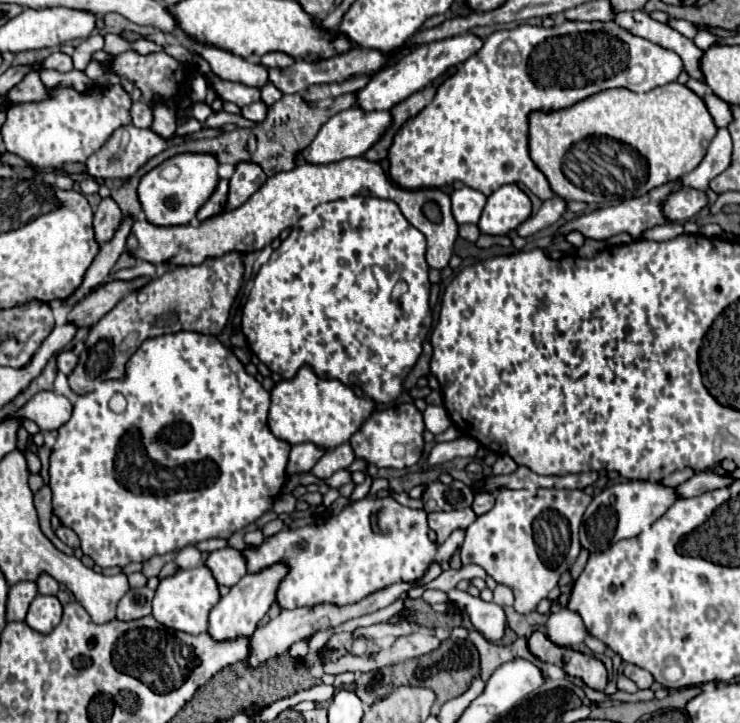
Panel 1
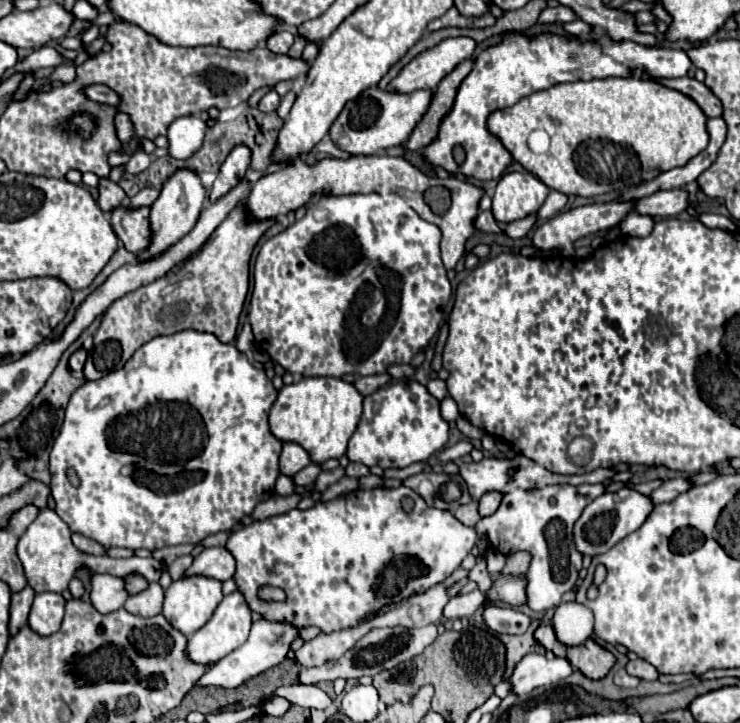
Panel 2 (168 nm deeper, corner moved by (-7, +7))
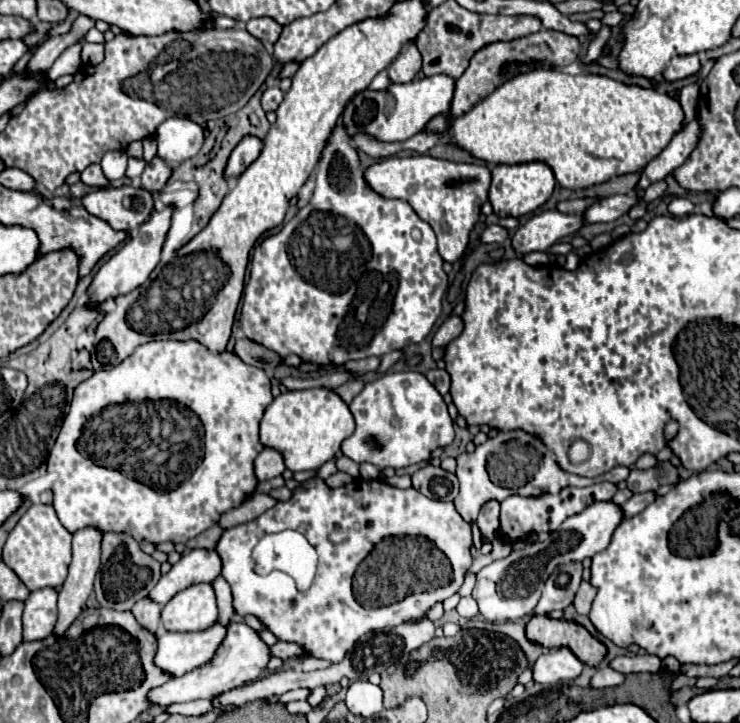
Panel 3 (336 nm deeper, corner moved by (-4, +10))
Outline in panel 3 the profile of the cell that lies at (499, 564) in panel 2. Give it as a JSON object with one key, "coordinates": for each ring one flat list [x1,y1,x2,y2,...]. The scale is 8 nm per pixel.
{"coordinates":[[487,502,483,504,477,524,481,528,481,536,483,536,483,544,481,544,481,552,489,554,493,546,491,542,497,538,497,528,499,528,499,502]]}

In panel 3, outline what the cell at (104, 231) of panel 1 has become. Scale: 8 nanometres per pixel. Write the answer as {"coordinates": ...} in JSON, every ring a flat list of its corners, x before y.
{"coordinates":[[89,164,89,168,85,168,81,172,81,182,85,182,87,186,93,186,93,188,109,186,109,180,105,178,105,174,103,174,99,164]]}

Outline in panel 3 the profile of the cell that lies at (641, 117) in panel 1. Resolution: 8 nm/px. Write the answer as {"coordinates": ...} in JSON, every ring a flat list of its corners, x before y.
{"coordinates":[[535,68,511,76,469,112,457,116,457,120,449,120,447,138,451,146,461,148,473,158,491,164,523,164,535,160,545,162,553,168,555,178,561,186,579,190,603,184,611,176,641,172,681,128,681,106,663,92,645,90,635,84,627,86,623,82,597,74,571,76,553,68]]}

